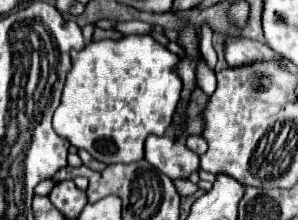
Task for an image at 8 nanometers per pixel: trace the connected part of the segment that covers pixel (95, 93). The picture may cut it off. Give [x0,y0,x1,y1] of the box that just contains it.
[53,35,181,163]

